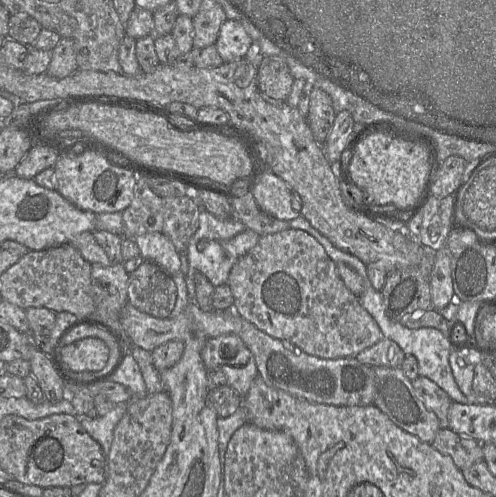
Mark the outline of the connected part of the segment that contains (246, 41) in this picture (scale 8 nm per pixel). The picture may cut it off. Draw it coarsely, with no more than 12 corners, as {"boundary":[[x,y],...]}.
{"boundary":[[226,19],[215,44],[223,63],[244,58],[252,41]]}

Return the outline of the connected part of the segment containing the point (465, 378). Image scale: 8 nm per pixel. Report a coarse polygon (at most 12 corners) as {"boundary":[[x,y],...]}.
{"boundary":[[455,347],[449,364],[455,382],[472,404],[478,355],[474,347]]}

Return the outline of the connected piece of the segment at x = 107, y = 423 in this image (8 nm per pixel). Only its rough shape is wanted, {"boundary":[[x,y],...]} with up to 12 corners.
{"boundary":[[129,402],[118,403],[94,419],[80,417],[81,426],[100,446],[107,459],[114,428]]}

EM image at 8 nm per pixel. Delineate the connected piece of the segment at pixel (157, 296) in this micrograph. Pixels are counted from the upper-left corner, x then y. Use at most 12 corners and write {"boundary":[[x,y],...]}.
{"boundary":[[153,261],[129,274],[128,301],[168,318],[177,300],[172,276]]}

